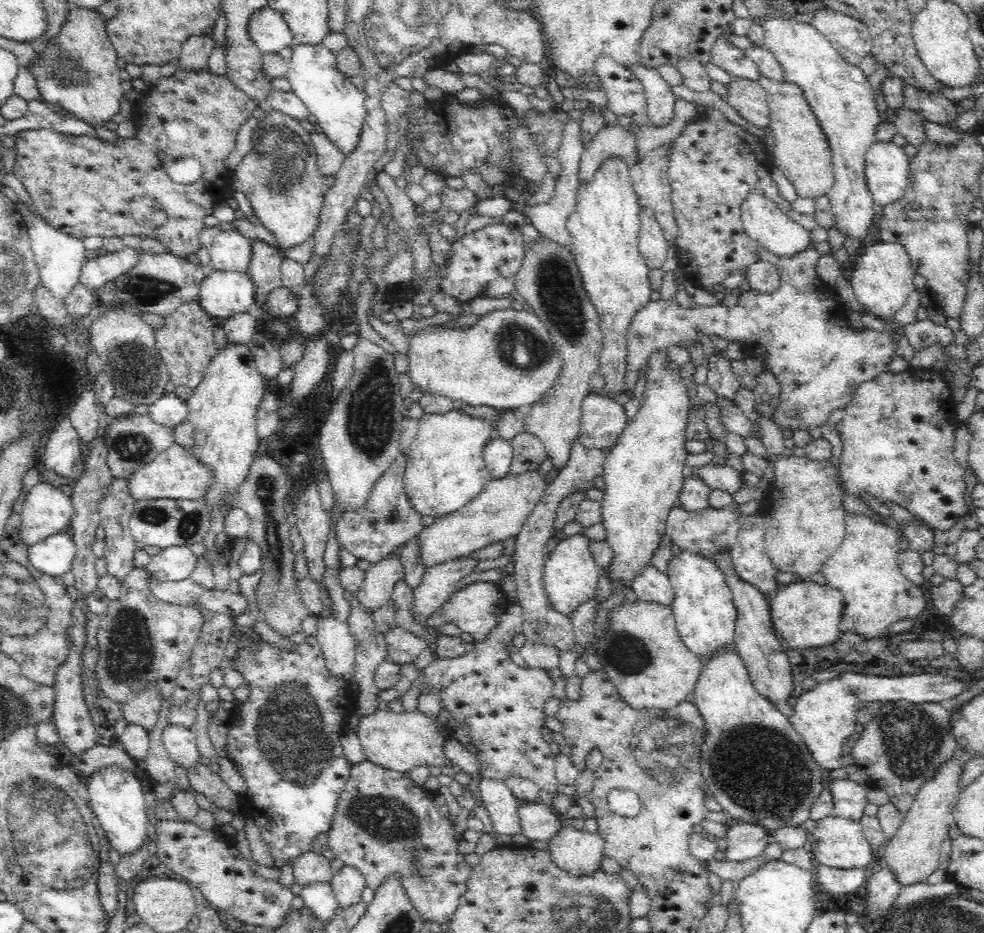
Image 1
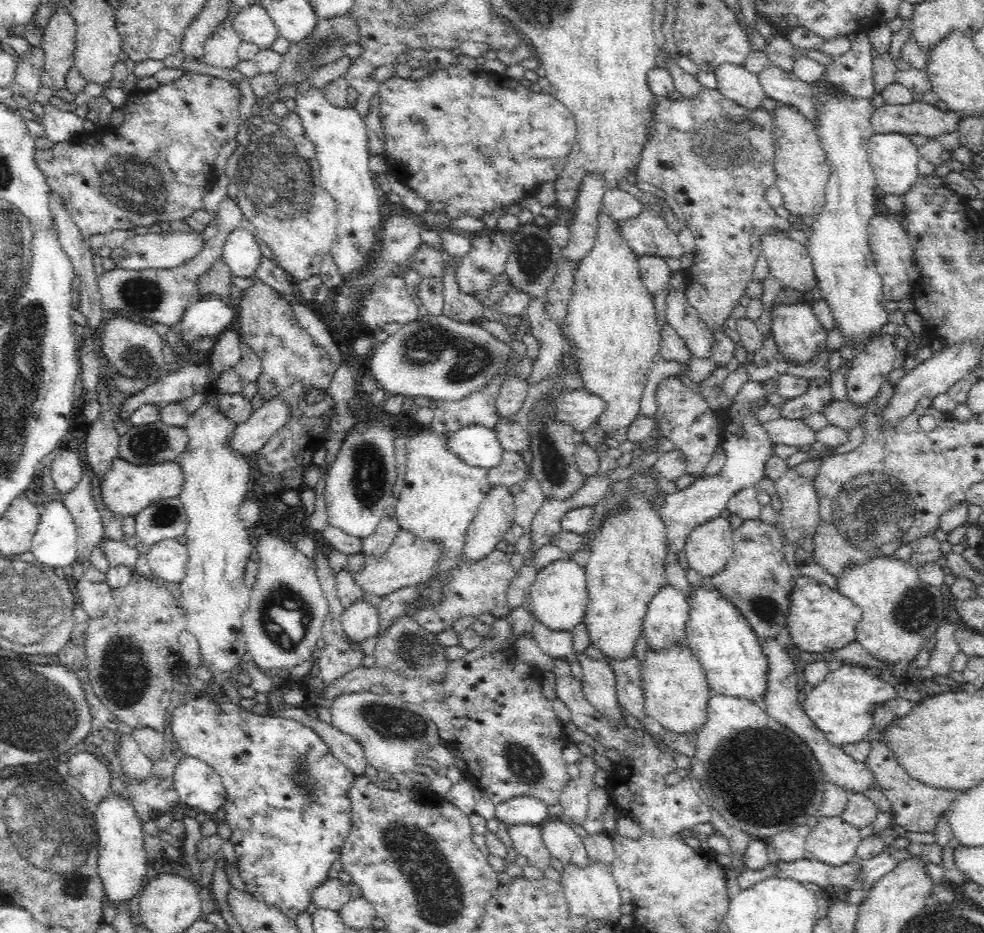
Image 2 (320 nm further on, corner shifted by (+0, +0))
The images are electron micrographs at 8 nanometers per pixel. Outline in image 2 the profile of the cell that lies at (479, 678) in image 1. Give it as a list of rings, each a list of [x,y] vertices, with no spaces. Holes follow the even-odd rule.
[[[500,617],[491,624],[489,635],[480,639],[480,644],[473,648],[464,658],[449,661],[443,672],[443,679],[432,681],[422,675],[404,675],[396,669],[372,668],[364,666],[351,670],[326,687],[326,700],[340,693],[368,693],[372,686],[382,686],[394,698],[421,706],[437,726],[440,737],[446,740],[449,748],[458,750],[467,767],[465,775],[476,787],[480,788],[494,805],[502,804],[515,796],[533,796],[544,801],[546,806],[559,803],[561,792],[569,779],[566,761],[562,750],[568,744],[564,731],[564,722],[552,709],[552,701],[546,699],[538,680],[530,677],[532,668],[526,662],[518,660],[510,642],[514,640],[514,628],[508,617]]]

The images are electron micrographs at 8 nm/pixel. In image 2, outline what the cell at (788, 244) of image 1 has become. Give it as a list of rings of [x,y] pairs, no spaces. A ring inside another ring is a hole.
[[[778,229],[774,234],[762,233],[759,251],[766,258],[772,276],[784,286],[802,292],[816,287],[813,260],[807,247],[792,240],[786,232]]]

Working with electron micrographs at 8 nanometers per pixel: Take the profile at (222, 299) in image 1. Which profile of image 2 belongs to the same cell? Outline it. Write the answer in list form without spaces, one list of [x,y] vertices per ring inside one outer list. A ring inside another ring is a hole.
[[[208,293],[206,296],[198,296],[196,301],[192,301],[182,316],[180,324],[184,331],[183,344],[187,344],[195,338],[214,337],[216,338],[222,331],[231,326],[236,317],[236,308],[230,306],[222,299],[220,293]]]

